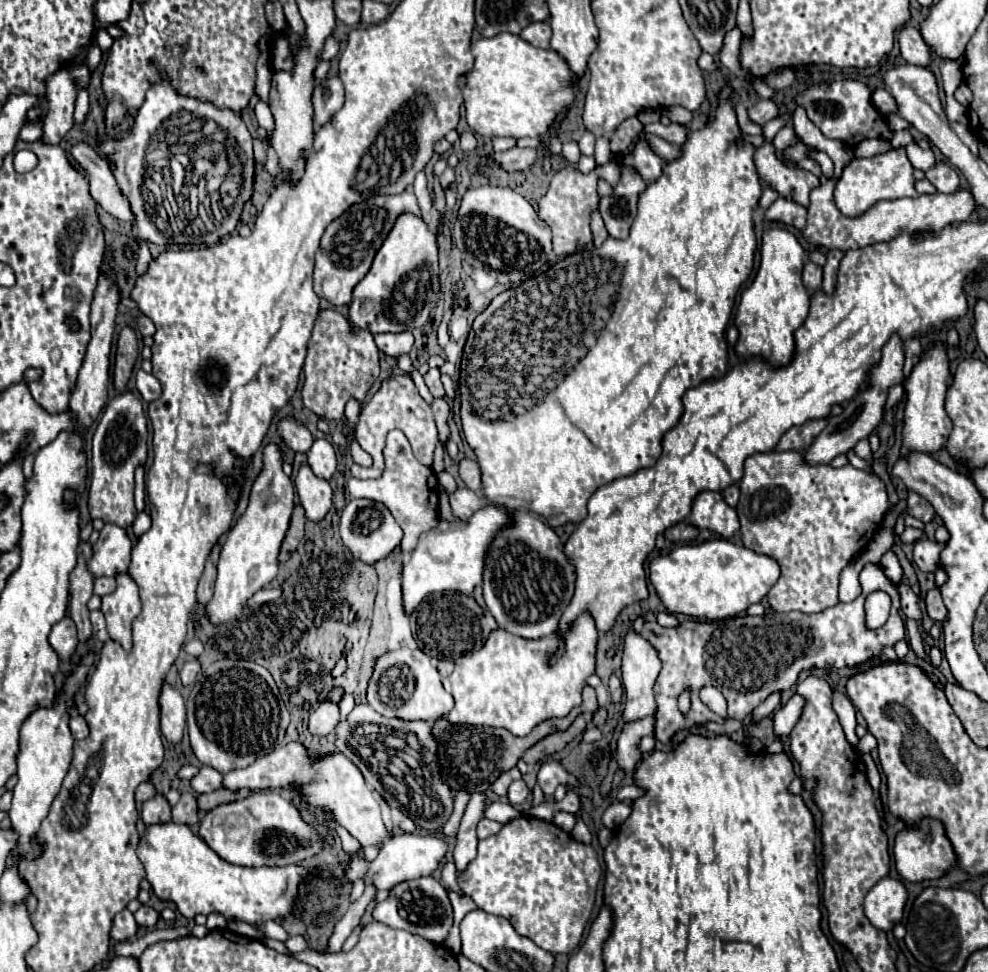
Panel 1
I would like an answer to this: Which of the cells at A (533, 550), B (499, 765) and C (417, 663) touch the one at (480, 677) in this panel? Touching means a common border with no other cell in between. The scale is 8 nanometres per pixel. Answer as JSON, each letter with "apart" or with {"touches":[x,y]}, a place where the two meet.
{"A":{"touches":[526,638]},"B":{"touches":[503,727]},"C":{"touches":[450,694]}}

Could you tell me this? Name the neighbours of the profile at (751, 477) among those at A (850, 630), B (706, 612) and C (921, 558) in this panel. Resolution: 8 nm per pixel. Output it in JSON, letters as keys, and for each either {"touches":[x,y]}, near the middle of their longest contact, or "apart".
{"A":{"touches":[806,613]},"B":{"touches":[770,558]},"C":"apart"}

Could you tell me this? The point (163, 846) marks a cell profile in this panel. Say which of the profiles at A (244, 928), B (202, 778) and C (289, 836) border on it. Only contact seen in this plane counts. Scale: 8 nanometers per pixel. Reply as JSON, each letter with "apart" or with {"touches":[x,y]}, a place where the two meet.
{"A":{"touches":[241,920]},"B":"apart","C":{"touches":[237,864]}}

